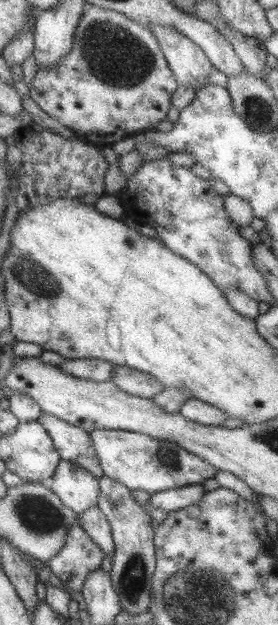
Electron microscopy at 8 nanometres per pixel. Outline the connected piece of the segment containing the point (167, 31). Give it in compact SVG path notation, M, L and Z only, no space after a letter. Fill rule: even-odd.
M152 24L149 28L157 38L178 86L196 88L197 92L204 88L214 66L203 50L185 35L169 27Z

